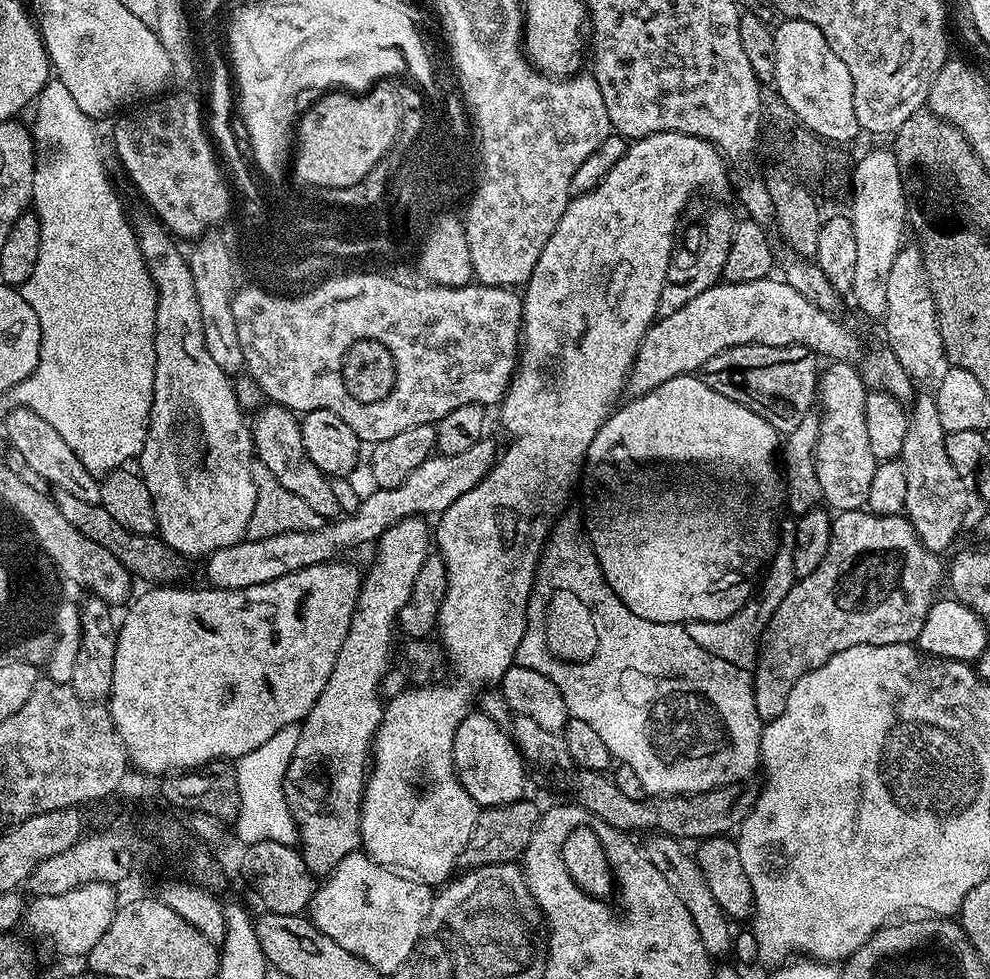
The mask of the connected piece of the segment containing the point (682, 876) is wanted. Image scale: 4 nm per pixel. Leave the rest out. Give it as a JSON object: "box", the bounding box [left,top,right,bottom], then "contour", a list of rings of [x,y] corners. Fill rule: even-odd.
{"box":[642,834,734,957],"contour":[[[652,834],[647,837],[648,841],[643,841],[642,851],[650,862],[654,862],[654,867],[662,878],[678,894],[678,899],[682,901],[682,906],[690,910],[690,918],[694,918],[694,926],[698,929],[698,938],[702,938],[702,946],[706,946],[709,957],[728,956],[733,951],[734,928],[728,919],[728,915],[714,902],[714,893],[710,890],[710,885],[706,882],[706,874],[696,864],[695,855],[688,852],[683,843],[675,836],[665,836],[663,834]]]}

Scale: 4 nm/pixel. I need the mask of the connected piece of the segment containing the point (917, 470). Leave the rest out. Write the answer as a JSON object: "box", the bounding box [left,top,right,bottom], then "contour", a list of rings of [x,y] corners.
{"box":[899,391,969,554],"contour":[[[928,391],[919,396],[920,393],[911,401],[906,442],[902,442],[902,454],[899,456],[906,470],[906,506],[903,515],[914,526],[926,550],[944,554],[955,542],[968,516],[969,481],[954,470],[946,454],[945,431],[942,418],[938,418],[935,395]]]}

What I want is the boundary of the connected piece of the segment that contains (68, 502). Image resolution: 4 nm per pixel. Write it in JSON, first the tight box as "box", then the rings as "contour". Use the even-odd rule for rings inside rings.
{"box":[54,488,185,586],"contour":[[[61,488],[55,489],[54,499],[62,518],[66,518],[66,522],[70,522],[74,530],[86,534],[90,542],[106,546],[106,550],[110,550],[110,554],[114,554],[114,558],[118,558],[118,562],[122,562],[122,566],[126,566],[126,570],[131,572],[137,581],[149,580],[147,583],[152,586],[172,586],[179,581],[176,579],[184,572],[185,557],[155,535],[143,536],[128,532],[126,526],[118,526],[118,522],[114,522],[114,518],[110,518],[110,514],[106,514],[106,510],[99,503],[82,502],[82,498],[74,498],[74,494],[66,494],[66,490]]]}

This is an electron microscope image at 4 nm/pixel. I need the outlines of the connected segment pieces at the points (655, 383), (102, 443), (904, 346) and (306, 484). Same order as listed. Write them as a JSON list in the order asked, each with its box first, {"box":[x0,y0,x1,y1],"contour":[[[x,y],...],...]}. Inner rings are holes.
[{"box":[623,278,861,398],"contour":[[[769,278],[755,280],[754,282],[738,282],[730,284],[721,282],[715,284],[710,290],[702,290],[698,298],[686,302],[682,310],[674,310],[674,314],[660,316],[642,338],[638,346],[636,361],[632,363],[632,369],[628,372],[628,381],[624,384],[623,395],[635,398],[670,382],[670,378],[679,376],[691,376],[703,369],[704,363],[714,354],[722,354],[722,350],[730,350],[734,346],[743,344],[761,344],[777,348],[778,346],[790,346],[797,344],[807,348],[817,357],[829,356],[832,362],[856,362],[861,359],[860,336],[848,324],[840,321],[839,315],[823,312],[817,304],[807,300],[794,286],[790,286],[783,278]]]},{"box":[22,79,156,474],"contour":[[[49,79],[48,85],[36,95],[34,101],[34,109],[36,113],[32,116],[32,124],[30,123],[30,131],[32,133],[32,142],[36,146],[36,165],[34,166],[34,186],[32,187],[32,203],[31,207],[36,213],[38,222],[42,228],[42,246],[38,246],[38,262],[34,266],[34,274],[30,274],[30,278],[22,285],[22,291],[26,302],[34,310],[34,314],[38,314],[38,326],[40,327],[40,353],[38,354],[38,366],[28,376],[27,383],[32,384],[32,401],[30,407],[34,414],[38,414],[38,418],[46,418],[46,422],[50,422],[50,426],[54,426],[54,430],[58,430],[58,434],[62,434],[62,442],[66,442],[66,446],[70,446],[70,450],[74,450],[74,454],[78,454],[78,458],[82,462],[82,466],[86,466],[86,470],[90,470],[94,474],[103,474],[112,472],[115,468],[123,468],[129,462],[135,461],[141,450],[144,449],[146,442],[146,434],[148,433],[148,415],[152,409],[152,395],[154,394],[154,366],[156,365],[156,351],[154,350],[154,338],[156,337],[156,287],[150,278],[148,268],[144,264],[144,259],[140,253],[140,247],[136,241],[136,229],[133,221],[128,221],[128,216],[124,213],[124,204],[120,201],[120,196],[116,193],[116,188],[112,185],[112,180],[108,177],[108,172],[104,169],[104,156],[100,153],[100,144],[96,141],[96,128],[93,117],[82,114],[82,110],[78,110],[78,102],[74,102],[74,98],[70,98],[70,90],[66,90],[66,86],[62,86],[59,80]]]},{"box":[882,247,949,382],"contour":[[[901,247],[898,258],[890,270],[890,279],[886,286],[886,310],[882,317],[884,332],[888,335],[886,347],[892,351],[894,358],[902,362],[902,370],[914,382],[920,380],[939,381],[949,370],[948,355],[942,346],[942,334],[936,321],[934,298],[928,289],[928,275],[922,262],[919,247]]]},{"box":[250,402,341,518],"contour":[[[268,402],[251,417],[250,431],[252,434],[252,446],[254,456],[264,463],[264,468],[271,479],[277,480],[290,494],[298,494],[314,514],[322,518],[336,518],[341,515],[341,508],[333,491],[330,490],[329,477],[324,475],[314,462],[310,462],[310,454],[306,454],[306,446],[302,446],[302,430],[297,413],[289,408],[283,408],[280,404]]]}]

